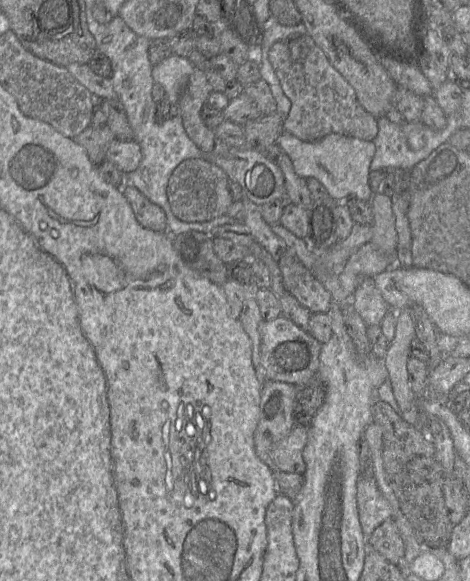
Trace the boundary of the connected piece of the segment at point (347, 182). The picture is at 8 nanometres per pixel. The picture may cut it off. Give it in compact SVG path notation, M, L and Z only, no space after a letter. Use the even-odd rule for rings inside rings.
M283 131L277 144L291 159L297 175L304 179L318 180L333 200L341 203L353 197L370 202L374 195L369 185L369 168L375 153L373 141L333 133L319 140L308 142Z

